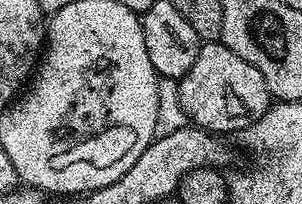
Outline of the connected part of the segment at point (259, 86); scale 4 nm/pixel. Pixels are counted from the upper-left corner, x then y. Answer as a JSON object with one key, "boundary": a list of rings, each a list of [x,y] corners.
{"boundary":[[[223,41],[205,42],[198,57],[194,57],[194,65],[190,65],[190,73],[180,78],[178,86],[182,109],[186,109],[189,120],[213,133],[242,133],[251,123],[258,121],[258,117],[265,115],[270,106],[268,86],[262,73],[258,73],[250,61],[242,61],[242,57]]]}

